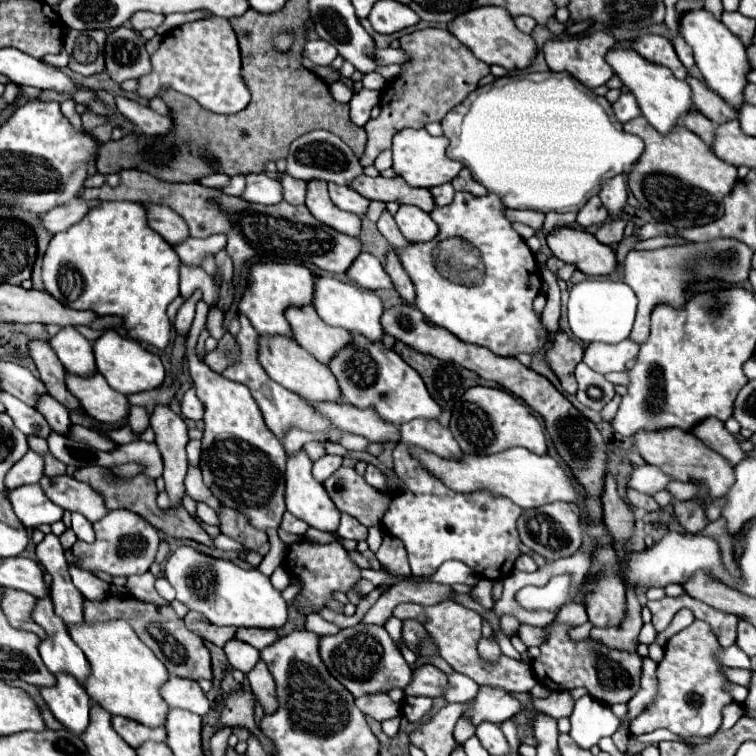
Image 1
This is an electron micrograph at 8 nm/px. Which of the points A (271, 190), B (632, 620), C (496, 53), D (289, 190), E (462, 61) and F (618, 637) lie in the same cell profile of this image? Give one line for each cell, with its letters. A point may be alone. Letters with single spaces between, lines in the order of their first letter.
A
B F
C
D
E

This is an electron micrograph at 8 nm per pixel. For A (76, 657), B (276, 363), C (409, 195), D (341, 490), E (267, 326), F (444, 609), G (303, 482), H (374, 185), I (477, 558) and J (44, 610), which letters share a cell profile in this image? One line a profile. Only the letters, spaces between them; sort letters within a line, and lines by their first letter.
A J
B
C H
D
E
F
G
I

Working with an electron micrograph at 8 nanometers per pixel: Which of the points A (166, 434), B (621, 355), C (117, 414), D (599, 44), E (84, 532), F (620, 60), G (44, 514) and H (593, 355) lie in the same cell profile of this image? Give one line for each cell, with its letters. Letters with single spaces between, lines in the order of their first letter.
A
B H
C
D
E
F
G

